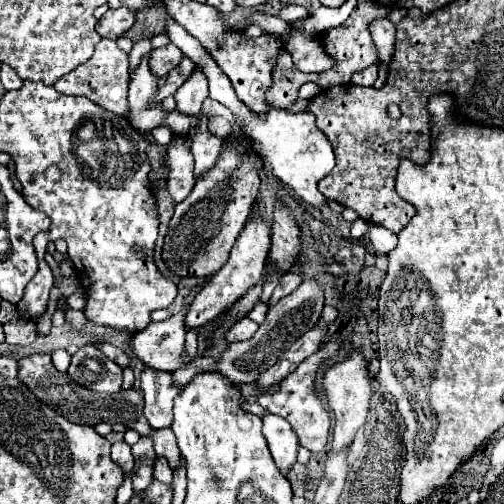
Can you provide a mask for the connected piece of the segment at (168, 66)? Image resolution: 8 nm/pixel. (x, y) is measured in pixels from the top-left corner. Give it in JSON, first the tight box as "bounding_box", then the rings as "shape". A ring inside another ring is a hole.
{"bounding_box":[150,43,182,77],"shape":[[[172,43],[160,49],[152,49],[150,53],[150,69],[154,71],[156,77],[166,77],[180,61],[182,61],[182,53]]]}

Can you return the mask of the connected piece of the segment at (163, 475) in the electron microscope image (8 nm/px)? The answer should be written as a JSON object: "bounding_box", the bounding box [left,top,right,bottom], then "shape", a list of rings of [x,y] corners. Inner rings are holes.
{"bounding_box":[153,457,173,484],"shape":[[[158,457],[155,461],[153,474],[154,478],[161,482],[165,482],[167,484],[172,483],[173,471],[169,467],[168,461],[163,457]]]}

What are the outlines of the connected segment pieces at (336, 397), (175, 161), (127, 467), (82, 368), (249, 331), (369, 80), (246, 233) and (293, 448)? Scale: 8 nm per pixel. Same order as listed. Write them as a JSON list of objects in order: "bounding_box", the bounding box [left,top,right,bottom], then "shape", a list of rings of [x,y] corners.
[{"bounding_box":[324,353,370,453],"shape":[[[354,353],[350,359],[336,363],[334,367],[330,367],[324,373],[324,387],[326,387],[326,397],[328,403],[334,411],[336,423],[334,423],[334,439],[332,439],[332,451],[340,453],[342,449],[350,447],[356,431],[366,423],[366,415],[368,415],[368,405],[370,405],[370,377],[368,377],[368,369],[364,365],[364,355]]]},{"bounding_box":[168,135,196,201],"shape":[[[174,135],[168,145],[168,191],[174,201],[182,201],[190,195],[196,183],[194,175],[194,155],[190,151],[190,139],[182,139],[184,135]]]},{"bounding_box":[112,441,134,473],"shape":[[[124,441],[112,445],[112,459],[114,459],[126,473],[130,473],[132,467],[134,467],[134,457],[132,457],[132,453],[130,453],[130,445],[124,443]]]},{"bounding_box":[68,345,122,393],"shape":[[[94,345],[78,349],[68,367],[68,375],[86,389],[100,393],[118,393],[122,385],[122,369]]]},{"bounding_box":[228,317,258,343],"shape":[[[244,317],[244,319],[240,319],[240,321],[236,321],[232,325],[232,329],[228,331],[228,341],[230,343],[246,341],[256,333],[256,329],[258,329],[258,323],[254,323],[252,319]]]},{"bounding_box":[352,67,378,87],"shape":[[[368,67],[368,69],[352,75],[352,83],[364,85],[364,87],[372,87],[374,79],[378,79],[378,67]]]},{"bounding_box":[186,215,270,328],"shape":[[[256,215],[244,225],[242,233],[238,235],[230,251],[228,263],[214,277],[210,277],[210,283],[192,301],[192,307],[188,309],[186,315],[186,325],[192,328],[206,325],[218,319],[218,315],[222,315],[224,309],[228,309],[238,297],[242,297],[258,281],[260,273],[264,271],[268,249],[270,249],[270,227],[262,219],[262,215]]]},{"bounding_box":[262,417,298,473],"shape":[[[262,417],[264,421],[264,437],[268,441],[268,449],[274,457],[276,467],[280,469],[280,473],[288,473],[298,457],[298,437],[292,431],[292,427],[288,425],[288,421],[284,421],[282,417]]]}]

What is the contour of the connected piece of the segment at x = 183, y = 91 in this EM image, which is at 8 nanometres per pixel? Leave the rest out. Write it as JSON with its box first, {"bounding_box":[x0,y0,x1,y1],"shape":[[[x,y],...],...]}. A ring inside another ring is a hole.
{"bounding_box":[174,69,208,115],"shape":[[[196,69],[196,73],[192,73],[192,77],[188,77],[188,81],[174,93],[176,111],[180,111],[184,115],[198,115],[202,101],[206,97],[208,97],[208,81]]]}

